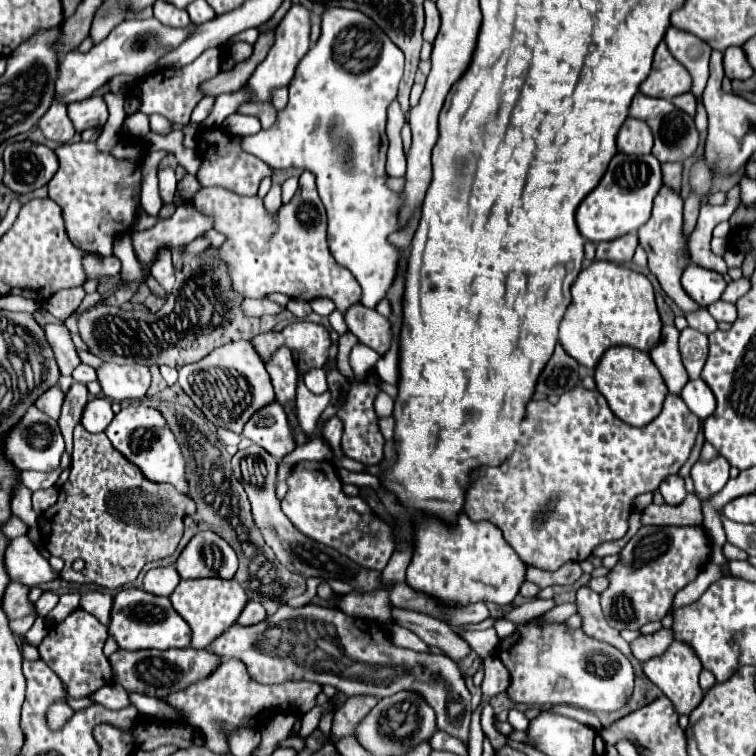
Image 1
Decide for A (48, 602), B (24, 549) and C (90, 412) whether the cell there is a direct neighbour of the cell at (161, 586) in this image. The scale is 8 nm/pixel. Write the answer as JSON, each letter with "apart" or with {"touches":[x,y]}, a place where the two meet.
{"A":"apart","B":"apart","C":"apart"}

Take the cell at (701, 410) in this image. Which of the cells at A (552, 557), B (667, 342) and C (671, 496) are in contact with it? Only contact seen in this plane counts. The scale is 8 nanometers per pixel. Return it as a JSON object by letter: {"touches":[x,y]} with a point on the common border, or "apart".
{"A":{"touches":[689,408]},"B":{"touches":[683,386]},"C":"apart"}

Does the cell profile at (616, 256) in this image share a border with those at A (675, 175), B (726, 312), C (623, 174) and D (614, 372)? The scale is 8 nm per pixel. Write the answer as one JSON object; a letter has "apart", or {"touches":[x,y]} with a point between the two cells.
{"A":"apart","B":"apart","C":{"touches":[616,237]},"D":"apart"}

